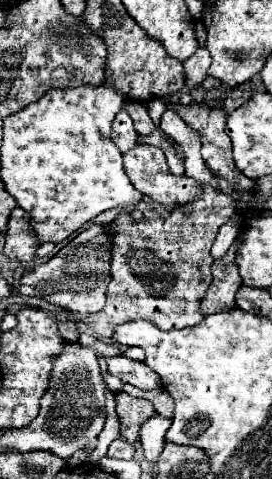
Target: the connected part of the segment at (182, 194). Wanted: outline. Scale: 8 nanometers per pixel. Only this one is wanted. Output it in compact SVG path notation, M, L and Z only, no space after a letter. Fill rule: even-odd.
M138 143L134 149L130 149L126 155L124 155L124 169L126 169L126 175L130 177L130 181L134 183L134 187L148 195L154 203L160 203L164 207L172 207L172 205L186 205L186 203L192 203L196 201L202 193L204 193L204 187L188 177L188 175L172 175L168 165L166 165L166 157L162 153L162 149L158 147L152 147L152 145L144 145L144 143Z

